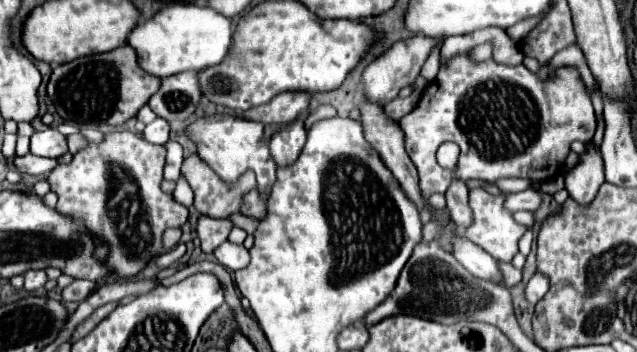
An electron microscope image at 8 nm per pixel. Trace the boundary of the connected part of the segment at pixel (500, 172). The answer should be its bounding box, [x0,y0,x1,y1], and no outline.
[400,52,596,198]

